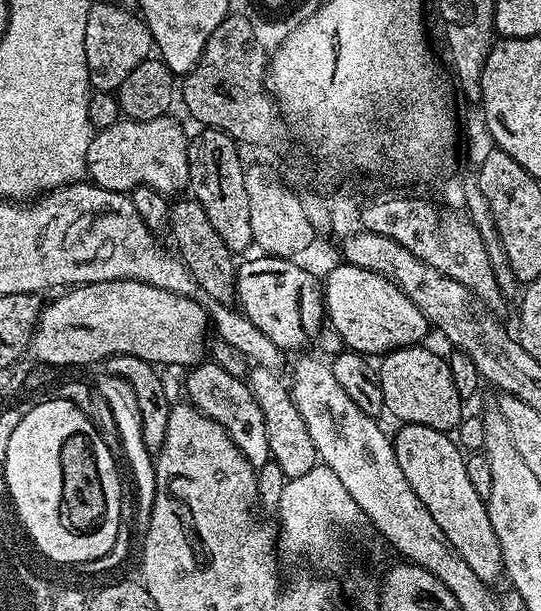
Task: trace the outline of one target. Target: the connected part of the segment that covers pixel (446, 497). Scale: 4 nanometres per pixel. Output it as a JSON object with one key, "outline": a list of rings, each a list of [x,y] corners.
{"outline":[[[403,424],[401,428],[402,430],[398,434],[393,434],[392,440],[396,463],[400,463],[400,471],[404,471],[404,479],[408,479],[408,487],[412,487],[412,491],[416,491],[420,503],[424,503],[424,507],[428,507],[428,515],[432,515],[432,519],[436,519],[440,531],[444,531],[450,546],[462,556],[464,563],[468,563],[468,567],[472,567],[472,571],[476,571],[476,579],[493,583],[498,576],[501,578],[504,570],[500,543],[496,539],[496,532],[492,529],[486,502],[476,493],[471,480],[468,479],[468,474],[465,471],[466,457],[454,446],[453,436],[423,425]]]}

